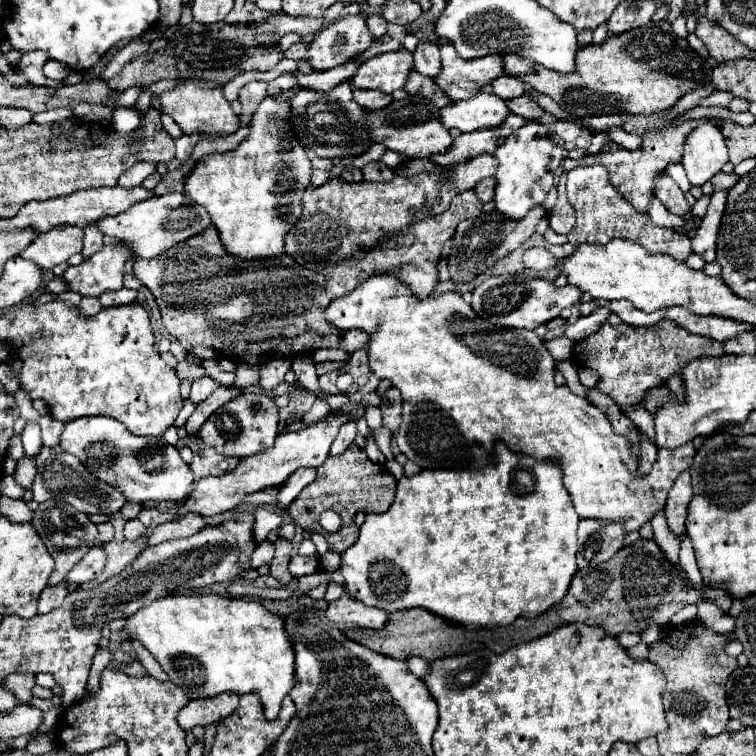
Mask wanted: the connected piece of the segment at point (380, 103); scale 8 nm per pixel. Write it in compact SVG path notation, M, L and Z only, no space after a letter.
M355 89L353 97L367 111L379 111L379 109L387 107L393 101L391 95L383 95L381 91L361 91L361 89Z

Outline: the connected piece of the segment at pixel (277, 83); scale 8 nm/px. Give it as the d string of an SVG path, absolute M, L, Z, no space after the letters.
M285 73L281 77L277 77L275 81L271 81L267 85L267 95L279 95L279 93L285 93L289 89L293 89L297 85L297 79L291 75L291 73Z

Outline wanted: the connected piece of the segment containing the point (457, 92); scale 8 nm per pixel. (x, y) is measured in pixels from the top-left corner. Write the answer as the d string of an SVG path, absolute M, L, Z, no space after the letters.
M449 43L441 45L441 61L443 67L435 77L435 83L453 101L475 97L483 85L489 85L493 79L503 75L501 55L485 55L465 61Z

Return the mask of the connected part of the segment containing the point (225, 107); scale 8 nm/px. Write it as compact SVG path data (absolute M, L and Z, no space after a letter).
M181 81L175 85L175 89L161 93L161 105L163 111L169 113L175 123L183 129L183 133L201 133L201 135L211 135L211 137L225 137L235 133L239 125L239 117L233 113L229 101L223 97L221 89L201 89L197 81Z

